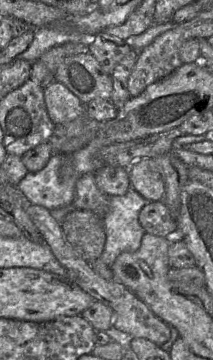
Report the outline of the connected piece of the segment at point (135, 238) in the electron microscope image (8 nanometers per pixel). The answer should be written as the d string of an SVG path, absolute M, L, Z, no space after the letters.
M132 187L124 195L110 197L109 210L103 218L106 241L101 253L101 260L105 264L111 266L119 254L134 252L140 247L145 230L139 222L139 214L142 208L148 203L149 201Z

